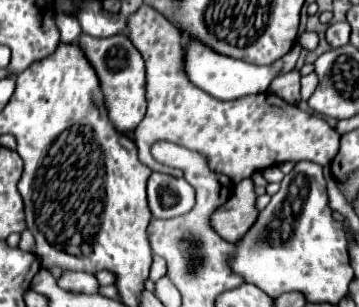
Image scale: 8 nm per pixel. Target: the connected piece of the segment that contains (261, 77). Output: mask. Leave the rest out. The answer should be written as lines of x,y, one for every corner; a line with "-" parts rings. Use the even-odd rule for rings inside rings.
184,41
184,47
186,47
186,55
188,55
186,75
190,75
190,81
198,83
198,87
202,91
206,91
206,93
210,93
210,95
214,95
216,99
222,99
222,101
230,101
230,99
238,99
238,97
244,97
244,95
254,95
254,93
268,91
268,85
278,75
284,75
284,73
288,73
288,71
294,69
296,59
298,59
300,49
302,49
302,45
296,43
282,59
278,59
272,65
260,67
260,65
252,65
252,63
246,63
246,61
230,59
226,55
218,55
218,53
210,51
206,45
198,47
196,41
192,41
192,45

